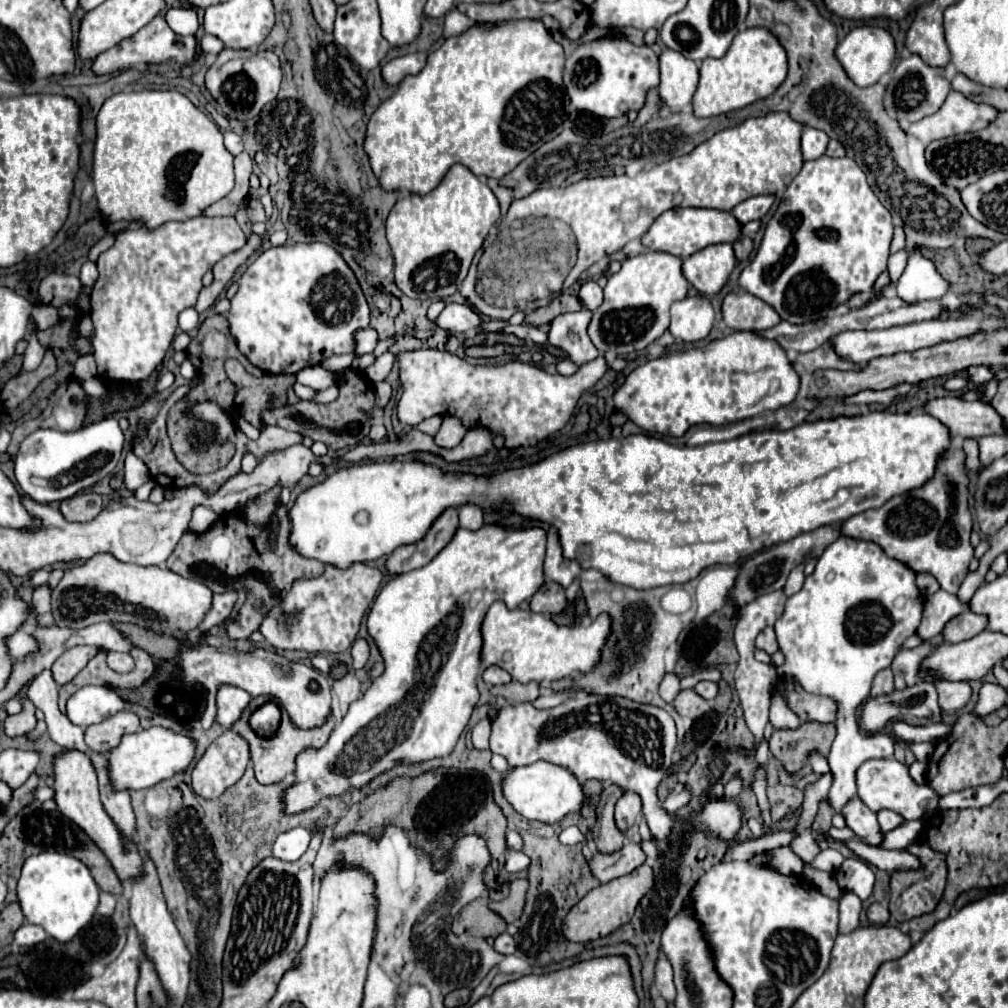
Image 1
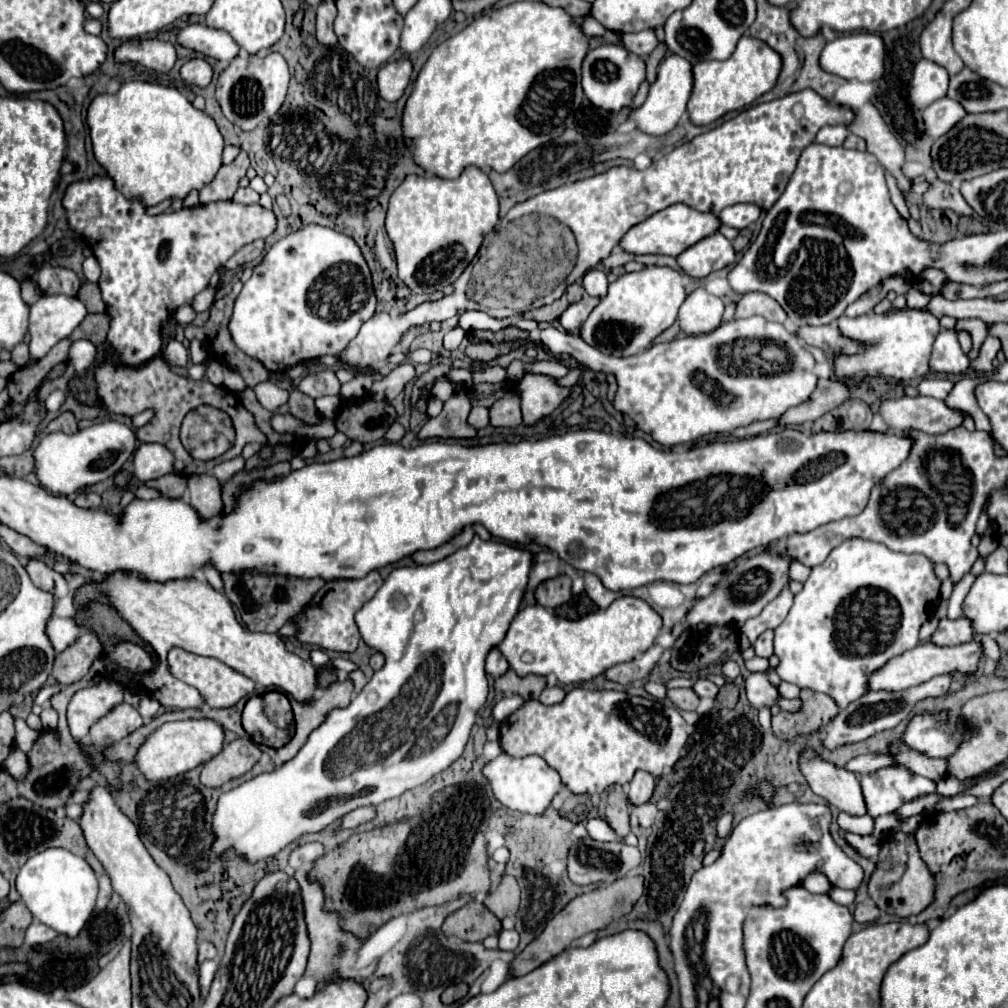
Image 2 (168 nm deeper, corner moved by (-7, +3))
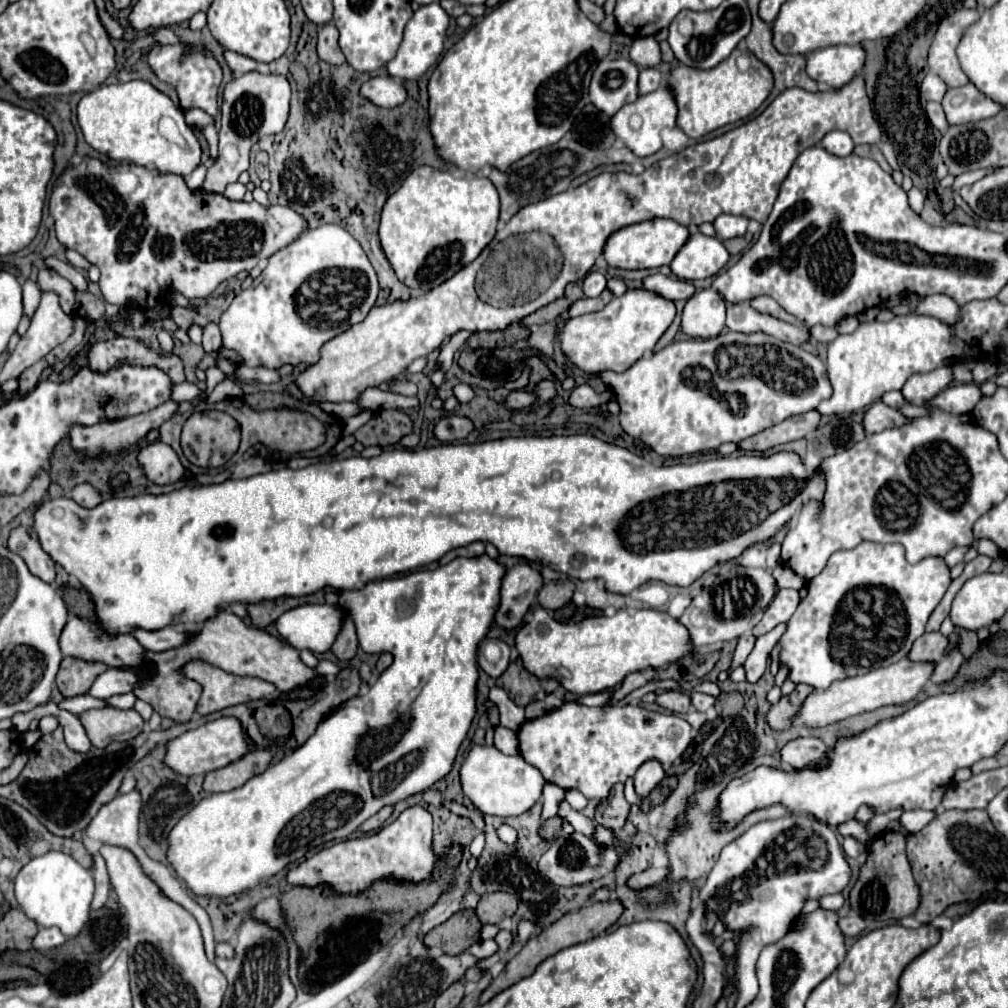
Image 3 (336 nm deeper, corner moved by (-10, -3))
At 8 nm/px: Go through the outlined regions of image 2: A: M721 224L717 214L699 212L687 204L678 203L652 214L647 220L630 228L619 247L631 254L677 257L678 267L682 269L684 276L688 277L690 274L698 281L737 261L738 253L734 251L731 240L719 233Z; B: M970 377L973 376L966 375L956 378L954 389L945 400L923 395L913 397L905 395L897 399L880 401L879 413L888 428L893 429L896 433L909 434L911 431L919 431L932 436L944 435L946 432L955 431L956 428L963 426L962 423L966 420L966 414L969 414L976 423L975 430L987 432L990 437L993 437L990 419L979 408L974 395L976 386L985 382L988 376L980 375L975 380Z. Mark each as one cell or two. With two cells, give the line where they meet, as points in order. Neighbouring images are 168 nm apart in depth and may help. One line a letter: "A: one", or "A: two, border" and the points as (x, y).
A: two, border (718, 233), (712, 233), (700, 239), (676, 256)
B: two, border (945, 400), (947, 405), (962, 409), (967, 413)

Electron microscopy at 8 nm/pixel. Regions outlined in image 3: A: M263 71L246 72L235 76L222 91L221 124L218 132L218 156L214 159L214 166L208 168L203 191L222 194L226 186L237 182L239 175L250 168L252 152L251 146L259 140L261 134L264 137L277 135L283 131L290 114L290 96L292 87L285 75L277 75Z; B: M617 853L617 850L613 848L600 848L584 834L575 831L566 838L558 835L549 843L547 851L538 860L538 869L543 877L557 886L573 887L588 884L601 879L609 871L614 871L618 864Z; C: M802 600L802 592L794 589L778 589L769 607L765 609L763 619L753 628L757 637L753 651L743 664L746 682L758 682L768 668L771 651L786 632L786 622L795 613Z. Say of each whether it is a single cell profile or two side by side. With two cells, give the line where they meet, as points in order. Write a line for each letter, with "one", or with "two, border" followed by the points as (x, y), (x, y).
A: one
B: one
C: two, border (785, 623), (779, 623), (757, 637)

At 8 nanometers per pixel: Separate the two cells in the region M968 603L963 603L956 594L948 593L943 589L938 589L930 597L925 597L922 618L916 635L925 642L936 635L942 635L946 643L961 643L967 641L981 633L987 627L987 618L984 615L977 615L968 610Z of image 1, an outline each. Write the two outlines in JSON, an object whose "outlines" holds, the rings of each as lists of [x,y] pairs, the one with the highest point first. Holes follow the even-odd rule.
{"outlines":[[[[939,588],[930,597],[925,597],[922,618],[916,635],[919,635],[923,642],[940,635],[943,627],[952,617],[960,615],[968,608],[968,603],[960,601],[956,594]]],[[[969,610],[961,612],[960,615],[952,617],[943,627],[943,639],[946,643],[961,643],[981,633],[987,627],[987,618],[984,615],[977,615]]]]}

